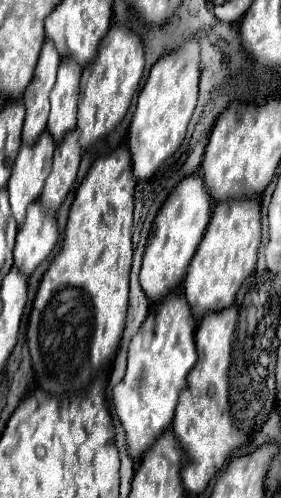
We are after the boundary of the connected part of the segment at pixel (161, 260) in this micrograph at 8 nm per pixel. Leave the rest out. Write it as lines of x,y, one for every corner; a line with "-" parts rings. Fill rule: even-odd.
192,173
188,177
184,177
174,191
168,195
168,199
164,201
162,209
158,211
154,225
152,225
152,235
148,235
148,243
146,243
146,251
142,257
142,271
140,271
140,285
144,289
144,293
148,295
148,299
158,301
164,295
168,295
170,291
174,291
184,275
186,269
190,265
190,259
196,253
196,247
206,231
206,225
210,221
210,193
206,191
204,179
200,173

